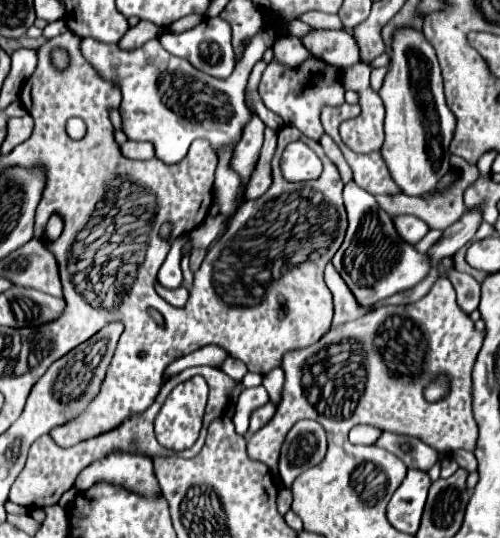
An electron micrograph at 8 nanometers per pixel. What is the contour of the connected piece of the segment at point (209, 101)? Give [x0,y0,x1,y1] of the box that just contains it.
[81,29,279,164]

